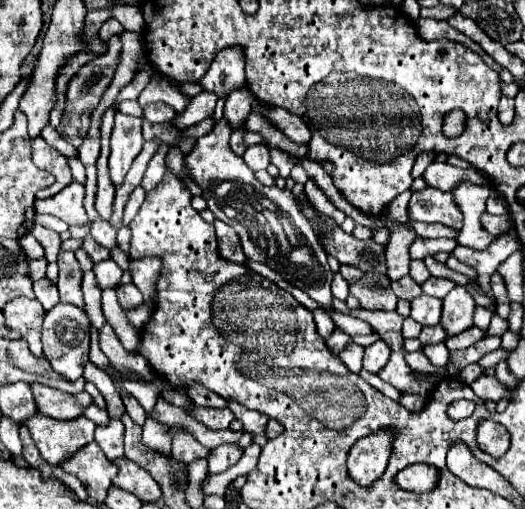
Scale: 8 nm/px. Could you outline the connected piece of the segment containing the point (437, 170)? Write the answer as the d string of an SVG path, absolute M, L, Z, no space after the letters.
M433 162L429 164L429 168L425 170L423 178L427 180L429 186L433 188L439 188L443 192L451 192L457 188L457 184L461 182L471 182L471 184L485 184L485 176L475 170L475 168L469 168L469 170L461 170L461 168L455 168L447 162Z

